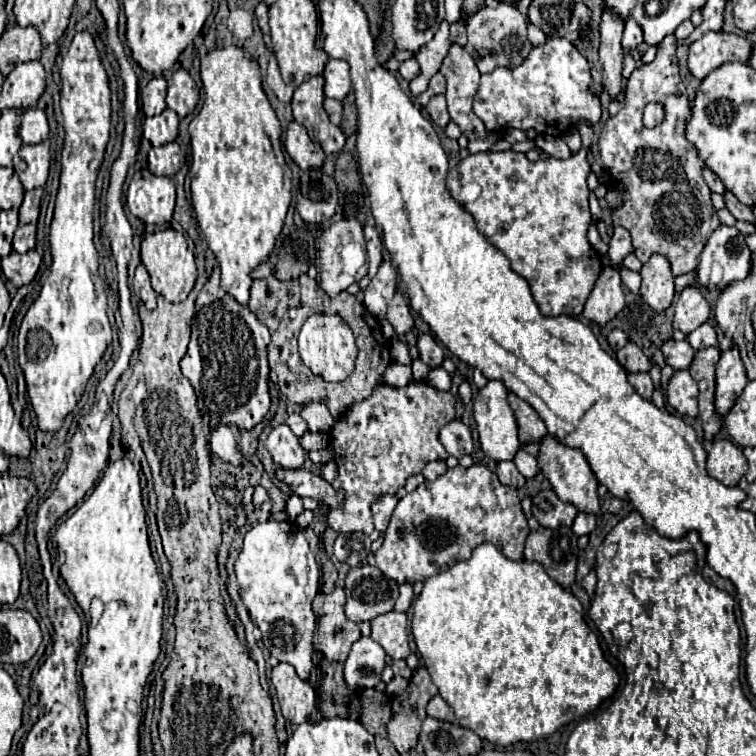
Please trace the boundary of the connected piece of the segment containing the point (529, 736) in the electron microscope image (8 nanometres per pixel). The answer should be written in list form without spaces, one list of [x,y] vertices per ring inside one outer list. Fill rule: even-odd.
[[[494,544],[478,546],[470,560],[456,562],[452,568],[428,578],[424,582],[424,590],[414,600],[412,606],[414,606],[414,616],[412,616],[414,642],[418,646],[418,652],[424,660],[426,670],[430,672],[434,684],[440,690],[440,696],[454,710],[456,724],[462,726],[462,728],[470,728],[482,740],[488,740],[496,746],[510,746],[510,744],[516,744],[516,742],[532,742],[532,740],[542,740],[542,738],[552,736],[560,726],[564,726],[572,720],[578,720],[578,718],[586,716],[588,712],[596,710],[606,698],[610,698],[614,694],[614,690],[620,682],[618,670],[610,662],[606,662],[606,658],[604,658],[598,636],[592,634],[592,630],[588,628],[588,624],[584,620],[584,614],[582,614],[582,604],[578,602],[578,598],[572,592],[564,590],[560,584],[556,584],[538,562],[508,560]]]

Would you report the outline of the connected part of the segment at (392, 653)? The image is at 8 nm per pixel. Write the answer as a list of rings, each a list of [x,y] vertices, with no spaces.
[[[386,612],[372,620],[372,638],[386,650],[392,660],[408,658],[408,618],[404,612]]]

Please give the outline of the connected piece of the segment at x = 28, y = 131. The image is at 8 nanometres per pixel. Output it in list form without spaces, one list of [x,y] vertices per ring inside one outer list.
[[[40,108],[24,110],[20,124],[20,138],[24,144],[40,144],[48,138],[48,120],[44,110]]]

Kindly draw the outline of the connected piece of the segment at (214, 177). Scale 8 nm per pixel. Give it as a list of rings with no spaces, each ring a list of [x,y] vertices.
[[[224,48],[208,52],[202,60],[202,84],[204,102],[200,112],[190,122],[190,194],[196,212],[196,222],[214,252],[222,270],[222,288],[234,296],[242,306],[248,304],[252,276],[250,272],[264,262],[276,244],[276,236],[282,232],[286,212],[292,200],[292,170],[282,152],[282,128],[276,112],[272,110],[260,80],[258,62],[252,60],[242,48]]]

